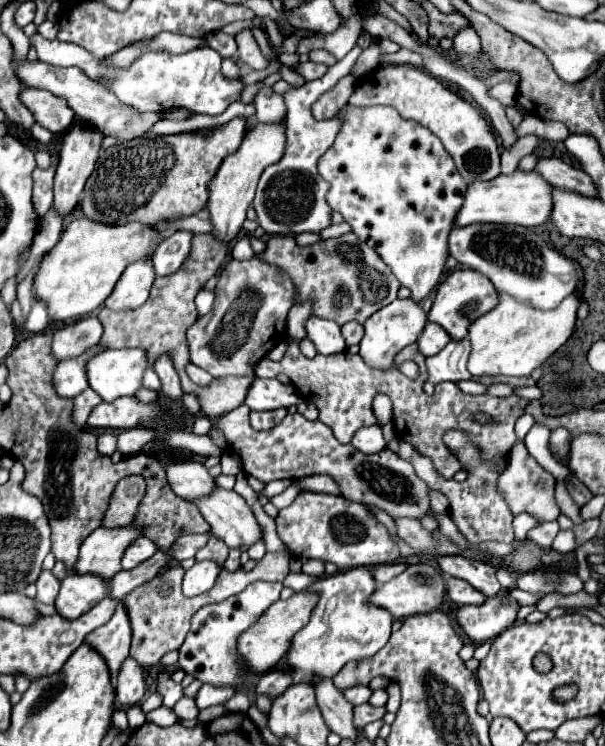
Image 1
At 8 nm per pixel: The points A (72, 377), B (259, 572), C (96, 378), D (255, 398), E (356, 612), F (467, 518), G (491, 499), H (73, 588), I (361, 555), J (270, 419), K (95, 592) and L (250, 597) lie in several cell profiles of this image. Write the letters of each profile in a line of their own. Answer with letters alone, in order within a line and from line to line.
A
B
C
D
E
F G
H K
I
J
L

